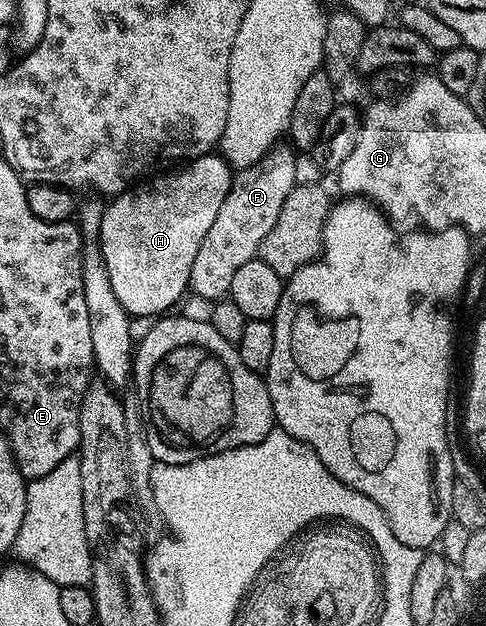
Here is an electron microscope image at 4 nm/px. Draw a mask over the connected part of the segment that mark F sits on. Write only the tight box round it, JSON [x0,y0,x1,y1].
[189,144,298,304]

